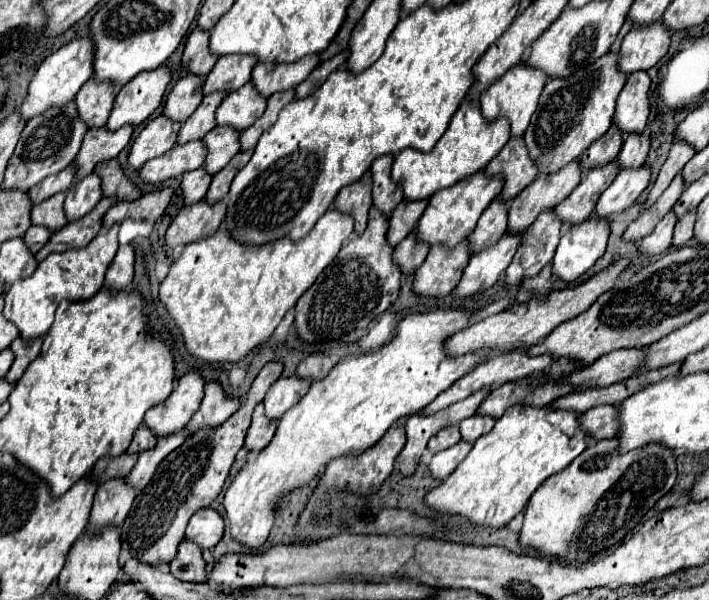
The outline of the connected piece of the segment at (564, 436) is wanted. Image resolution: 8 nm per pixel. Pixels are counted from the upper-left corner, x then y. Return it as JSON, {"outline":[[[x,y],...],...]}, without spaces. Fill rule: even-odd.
{"outline":[[[511,407],[501,419],[497,419],[495,427],[479,437],[473,443],[471,453],[465,457],[463,463],[437,487],[433,487],[425,495],[425,505],[433,509],[435,513],[447,513],[447,515],[459,515],[465,521],[485,525],[485,527],[503,527],[507,525],[515,515],[519,515],[529,497],[535,493],[535,489],[551,475],[563,471],[581,451],[585,449],[585,437],[583,429],[577,423],[577,413],[571,411],[547,411],[545,407]]]}

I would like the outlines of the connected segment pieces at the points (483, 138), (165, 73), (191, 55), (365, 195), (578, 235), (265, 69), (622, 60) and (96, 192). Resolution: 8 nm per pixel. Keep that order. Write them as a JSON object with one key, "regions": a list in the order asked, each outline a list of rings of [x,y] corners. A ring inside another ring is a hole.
{"regions":[[[[463,101],[455,115],[451,117],[449,129],[437,141],[435,149],[429,153],[421,153],[415,149],[399,153],[393,161],[391,177],[403,189],[405,201],[423,201],[435,195],[439,189],[453,187],[461,179],[473,177],[475,173],[483,171],[507,141],[509,141],[507,119],[487,123],[481,115],[481,107],[477,101]]],[[[165,65],[155,71],[143,71],[143,75],[131,79],[131,83],[127,83],[127,87],[123,87],[115,97],[107,129],[117,131],[123,125],[141,125],[161,105],[169,81],[171,73]]],[[[193,29],[191,35],[187,37],[187,43],[183,49],[183,67],[187,69],[187,73],[205,77],[213,69],[215,61],[217,61],[217,57],[209,53],[207,31]]],[[[367,171],[355,185],[343,187],[333,201],[333,209],[351,215],[355,219],[353,235],[361,235],[367,227],[367,215],[371,209],[371,173]]],[[[587,219],[569,227],[561,237],[553,257],[553,277],[573,283],[605,253],[609,223],[603,219]]],[[[309,55],[305,59],[299,59],[297,63],[257,63],[251,75],[253,87],[263,95],[265,99],[271,97],[277,91],[287,91],[297,87],[301,81],[309,77],[309,73],[317,67],[319,55]]],[[[653,23],[643,29],[633,27],[625,35],[619,49],[619,61],[617,61],[619,71],[631,75],[635,71],[651,69],[667,53],[671,43],[669,37],[671,33],[661,23]]],[[[87,175],[85,179],[73,183],[65,199],[65,217],[77,221],[85,217],[101,201],[101,179],[97,175]]]]}

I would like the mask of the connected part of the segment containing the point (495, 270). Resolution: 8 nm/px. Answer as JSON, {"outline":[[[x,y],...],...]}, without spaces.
{"outline":[[[503,235],[493,247],[473,255],[463,271],[461,281],[453,289],[453,297],[471,297],[479,291],[493,287],[499,275],[509,267],[519,247],[519,235]]]}

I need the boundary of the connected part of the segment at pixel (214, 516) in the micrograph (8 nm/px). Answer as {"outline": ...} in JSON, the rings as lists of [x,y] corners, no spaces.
{"outline":[[[211,507],[197,511],[189,525],[187,525],[187,533],[185,539],[191,539],[193,543],[197,543],[201,549],[211,549],[215,547],[221,537],[223,537],[223,519],[219,517],[219,513]]]}

